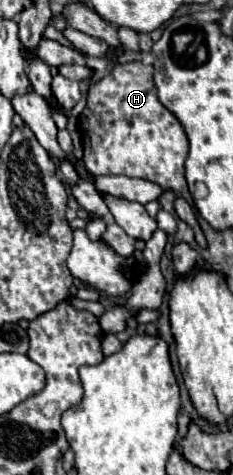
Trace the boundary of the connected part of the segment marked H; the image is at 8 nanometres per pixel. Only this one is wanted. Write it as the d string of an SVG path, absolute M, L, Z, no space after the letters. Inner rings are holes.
M143 62L117 64L87 92L85 110L79 114L83 136L83 162L93 176L125 174L157 182L165 190L181 192L185 182L183 162L189 140L181 122L159 102L153 84L153 66Z

